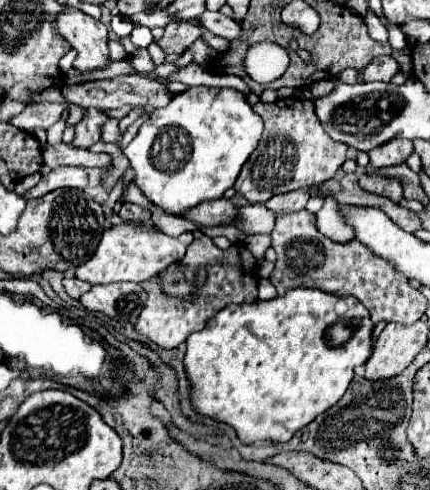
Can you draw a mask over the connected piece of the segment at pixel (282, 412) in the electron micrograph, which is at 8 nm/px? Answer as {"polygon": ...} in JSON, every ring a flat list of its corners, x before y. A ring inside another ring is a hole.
{"polygon":[[291,289,283,297,275,297,271,301,257,301,257,303,245,303,245,305,227,305,223,311,219,311,205,329,191,333,187,337,187,351,183,357,185,375,189,381,189,395,191,395,191,407,203,417,211,417,219,423,225,423,235,429,241,443,251,445,255,441,273,441,273,443,287,443,299,429,309,425,315,417,325,413,329,407,333,407,349,387,353,379,353,369,357,365,363,365,371,355,371,329,373,323,369,321,369,311,355,299,355,297,339,297,331,295,319,289]]}

